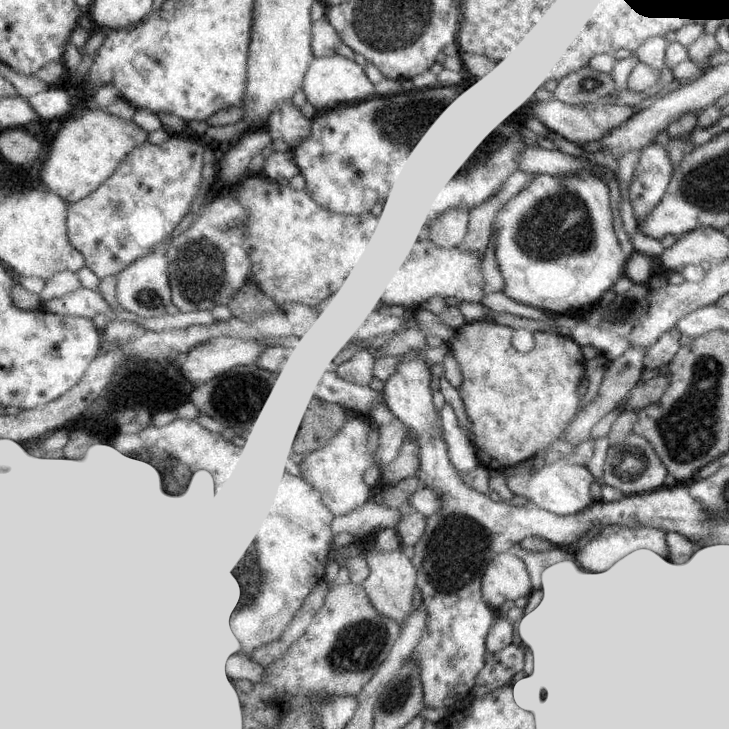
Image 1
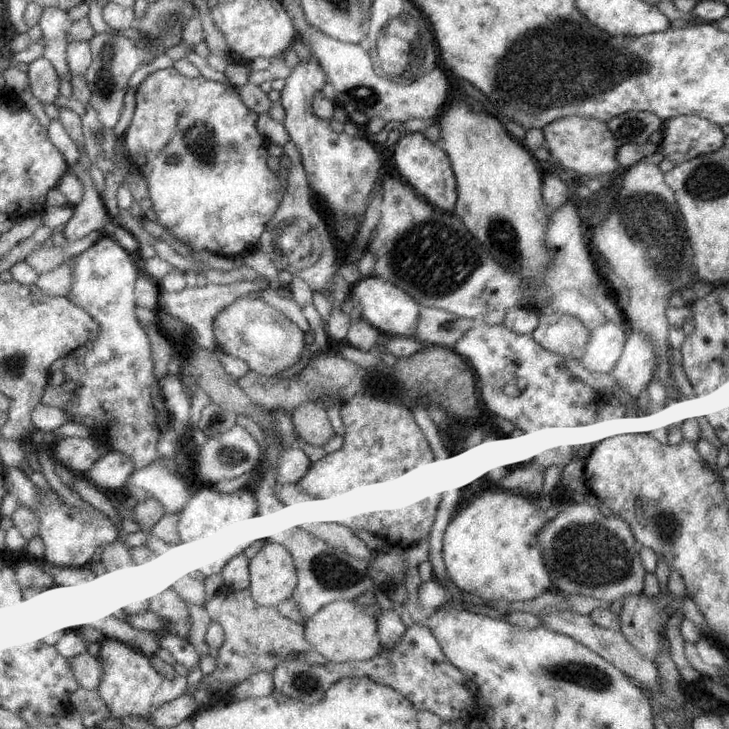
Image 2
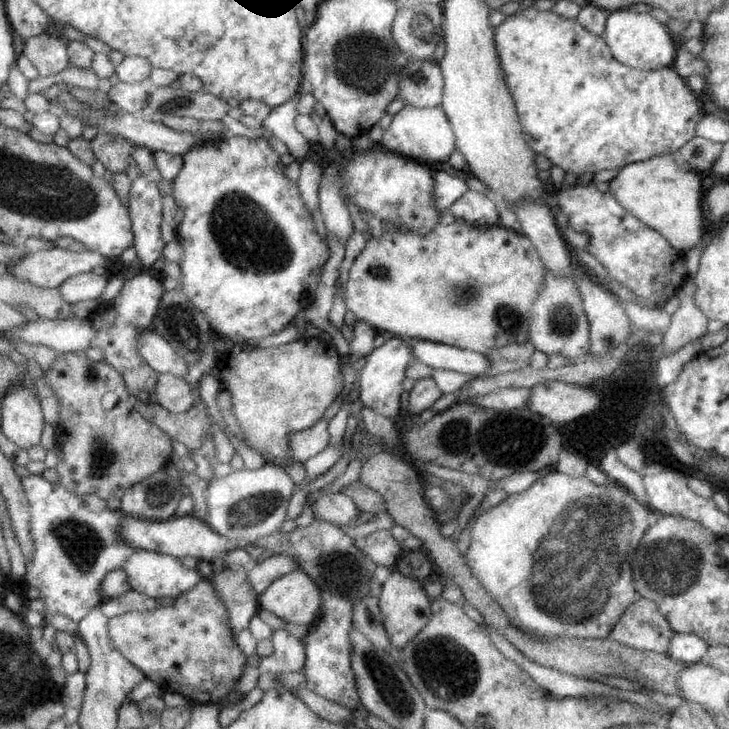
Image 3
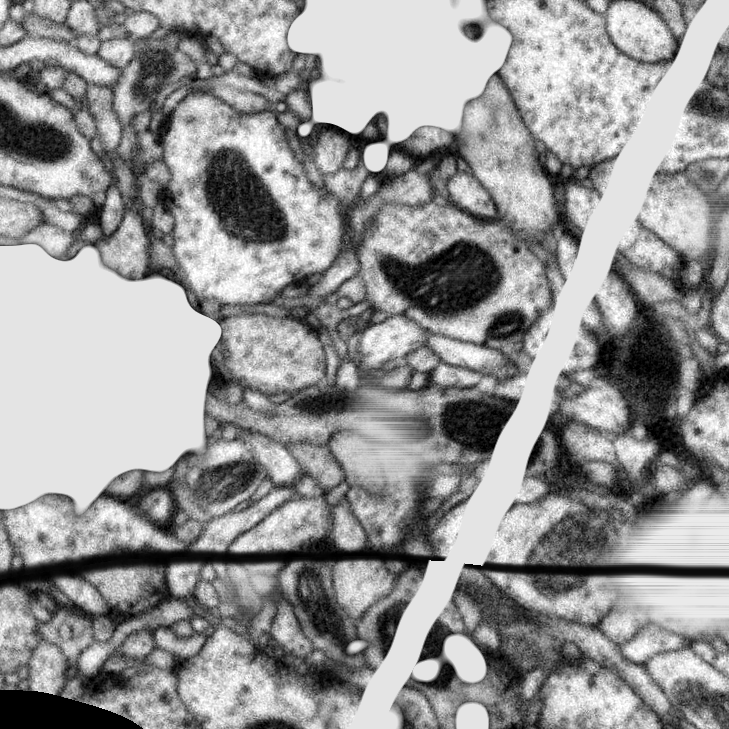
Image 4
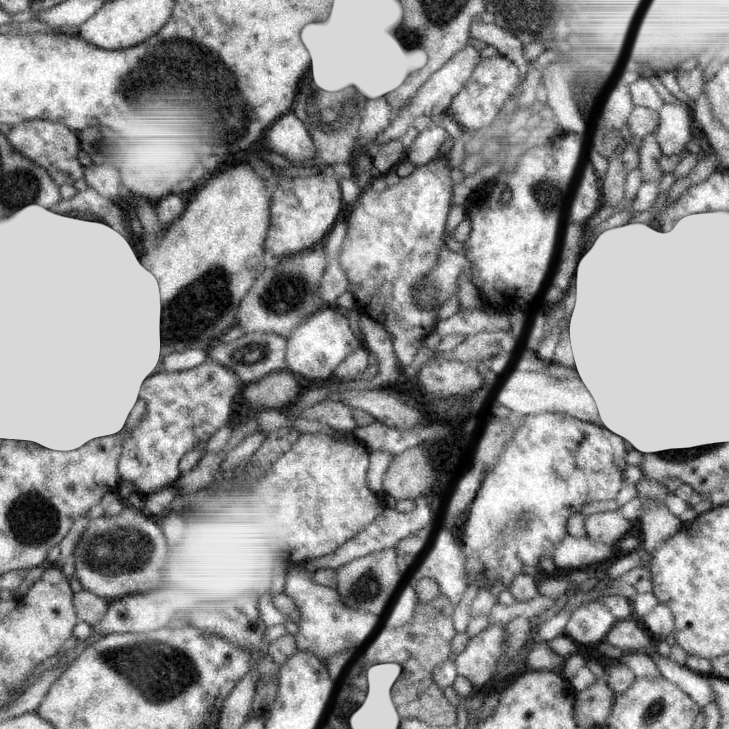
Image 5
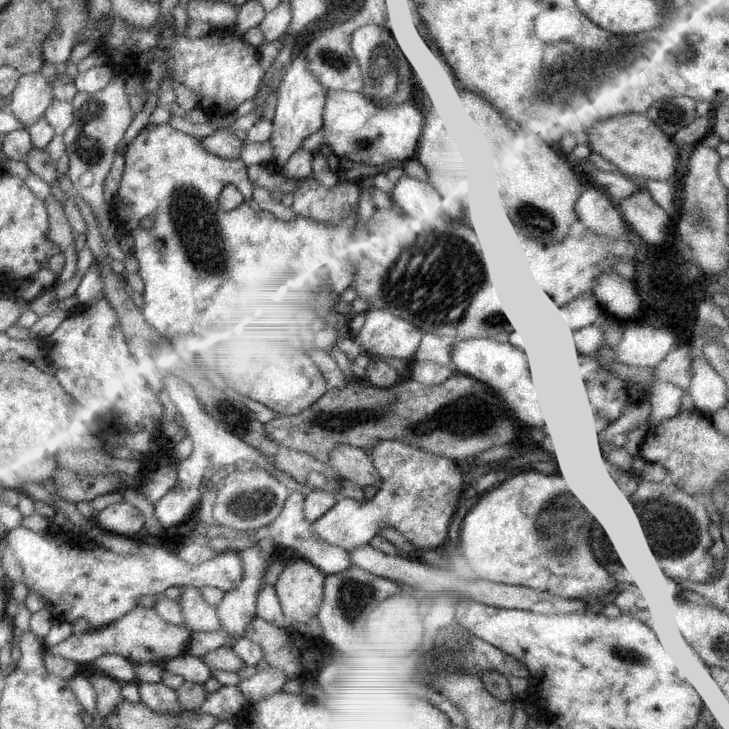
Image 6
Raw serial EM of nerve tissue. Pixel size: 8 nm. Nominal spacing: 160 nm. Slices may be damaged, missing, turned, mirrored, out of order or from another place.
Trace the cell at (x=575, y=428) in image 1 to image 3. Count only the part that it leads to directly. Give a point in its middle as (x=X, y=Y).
(x=173, y=393)

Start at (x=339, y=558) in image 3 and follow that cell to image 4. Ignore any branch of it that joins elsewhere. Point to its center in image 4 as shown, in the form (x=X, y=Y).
(x=285, y=630)

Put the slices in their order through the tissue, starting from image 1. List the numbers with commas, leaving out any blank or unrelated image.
1, 3, 4, 6, 2, 5

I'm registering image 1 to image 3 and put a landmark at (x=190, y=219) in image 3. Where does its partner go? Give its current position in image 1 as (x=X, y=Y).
(x=601, y=204)

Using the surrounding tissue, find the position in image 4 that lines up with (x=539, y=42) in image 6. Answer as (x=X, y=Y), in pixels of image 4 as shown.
(x=566, y=58)

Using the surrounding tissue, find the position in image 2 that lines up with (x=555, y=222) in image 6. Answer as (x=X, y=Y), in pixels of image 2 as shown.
(x=511, y=219)

